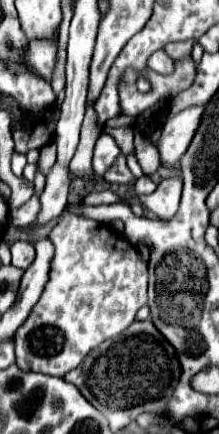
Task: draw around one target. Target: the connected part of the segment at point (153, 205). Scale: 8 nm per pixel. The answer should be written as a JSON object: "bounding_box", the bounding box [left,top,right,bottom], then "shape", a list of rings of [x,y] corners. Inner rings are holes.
{"bounding_box":[141,179,183,219],"shape":[[[165,179],[157,185],[155,193],[151,195],[141,195],[141,203],[157,215],[157,219],[171,219],[177,209],[179,209],[179,201],[181,201],[181,187],[183,181],[181,179]]]}

